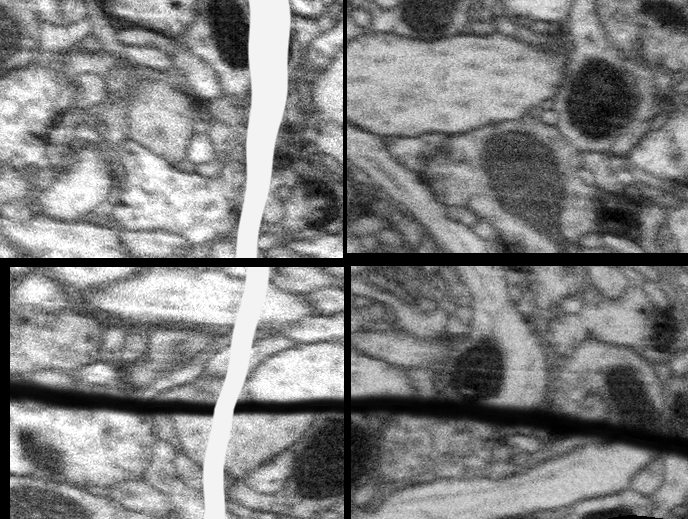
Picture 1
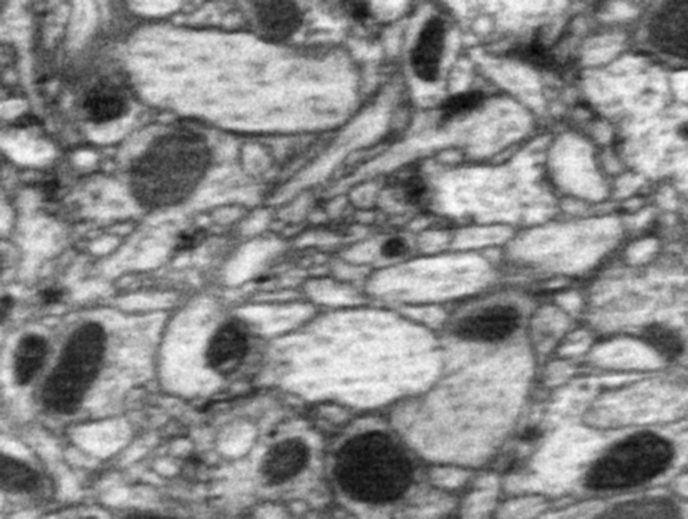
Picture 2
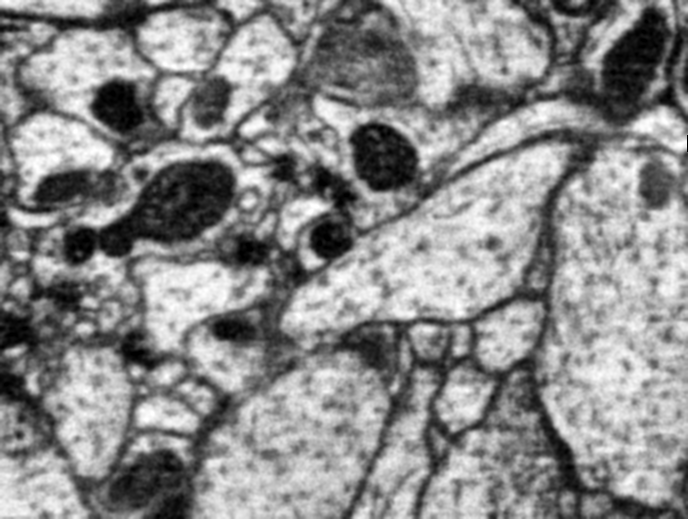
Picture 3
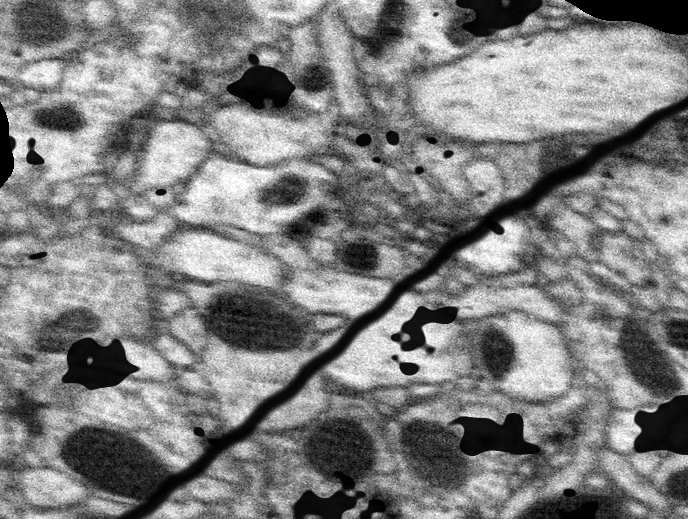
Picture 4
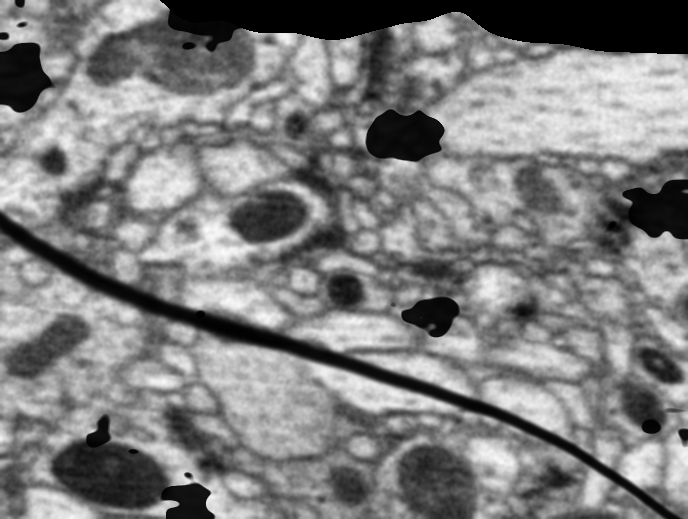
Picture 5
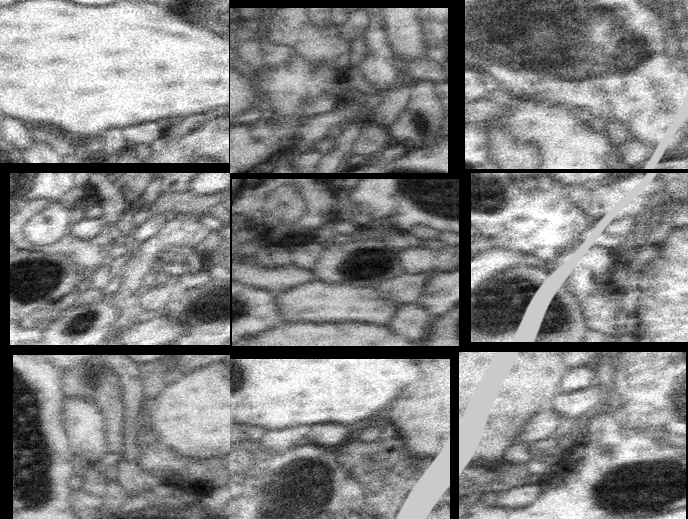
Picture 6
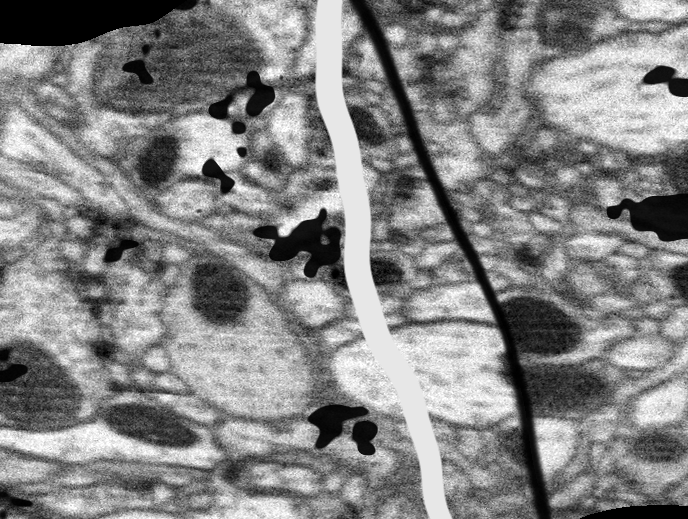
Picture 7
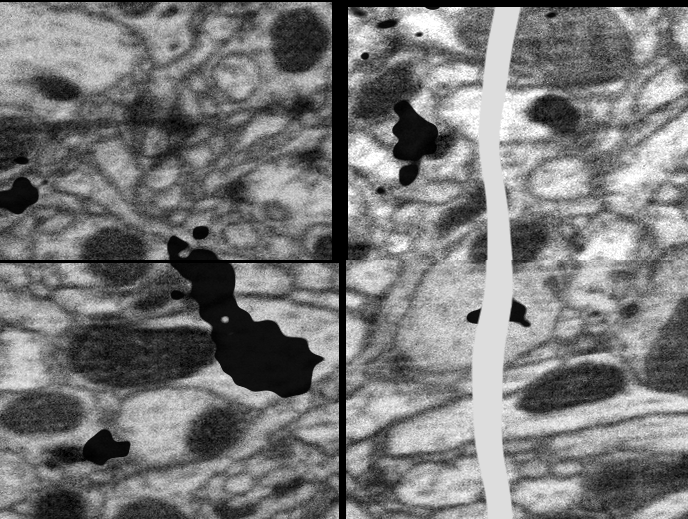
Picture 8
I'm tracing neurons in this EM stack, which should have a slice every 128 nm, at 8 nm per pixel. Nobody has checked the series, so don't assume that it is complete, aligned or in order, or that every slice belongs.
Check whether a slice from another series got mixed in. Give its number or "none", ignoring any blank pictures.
3

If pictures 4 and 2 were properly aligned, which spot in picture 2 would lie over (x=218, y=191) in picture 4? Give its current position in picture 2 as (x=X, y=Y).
(x=520, y=190)

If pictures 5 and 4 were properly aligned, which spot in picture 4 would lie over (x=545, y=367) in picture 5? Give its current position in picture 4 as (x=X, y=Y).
(x=553, y=315)

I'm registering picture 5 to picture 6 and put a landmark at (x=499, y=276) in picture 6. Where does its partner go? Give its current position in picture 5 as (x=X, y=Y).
(x=244, y=311)

